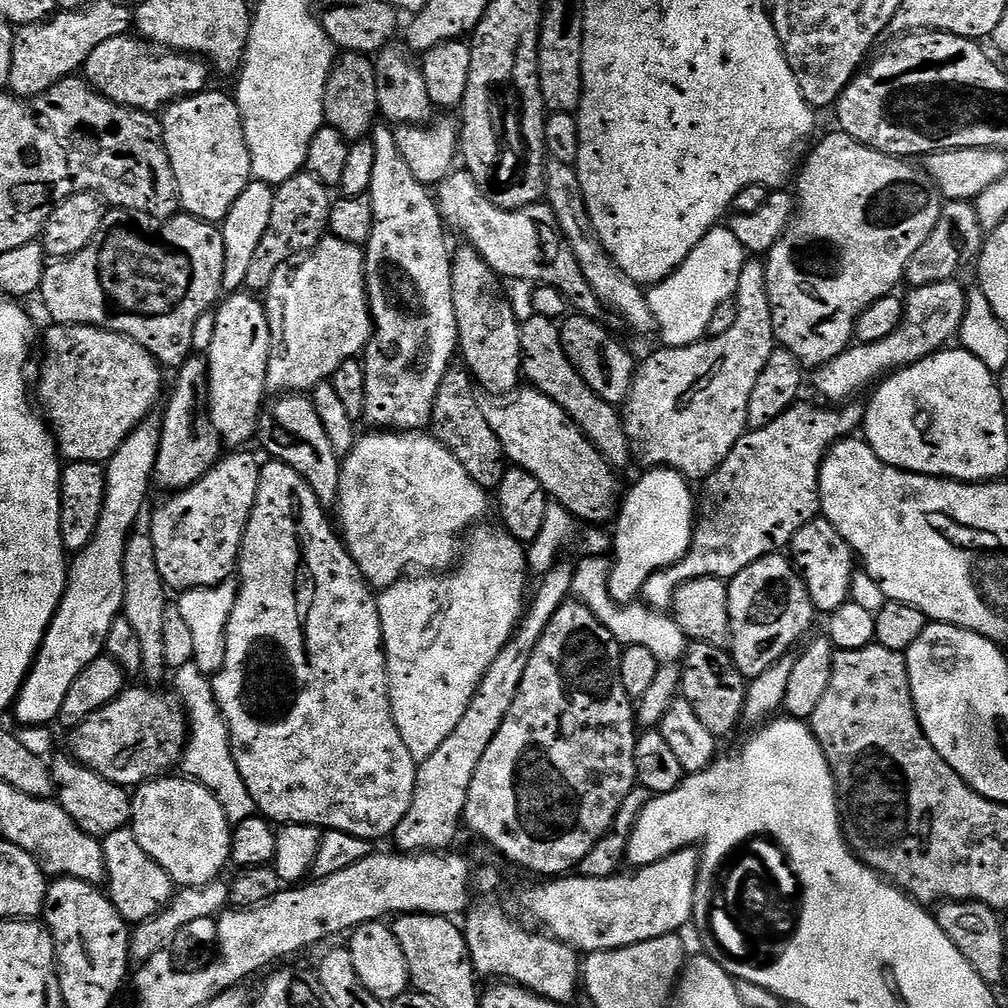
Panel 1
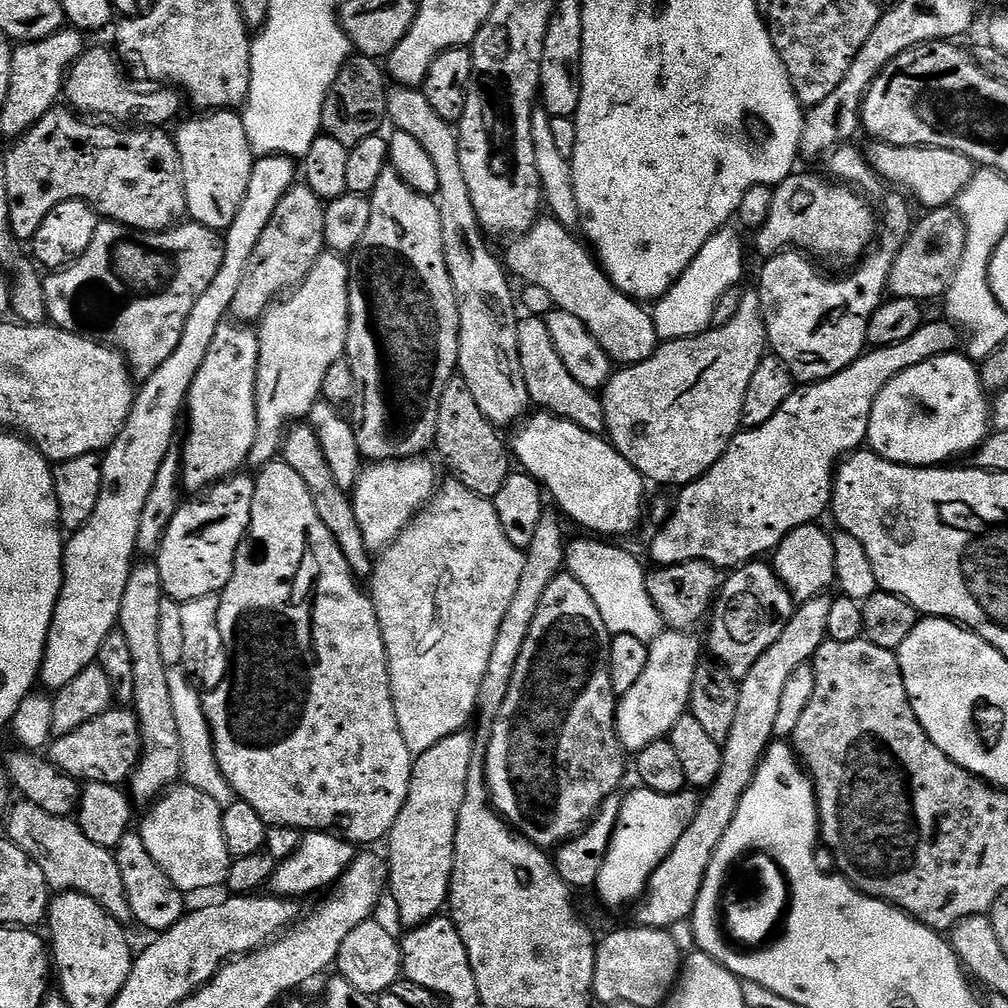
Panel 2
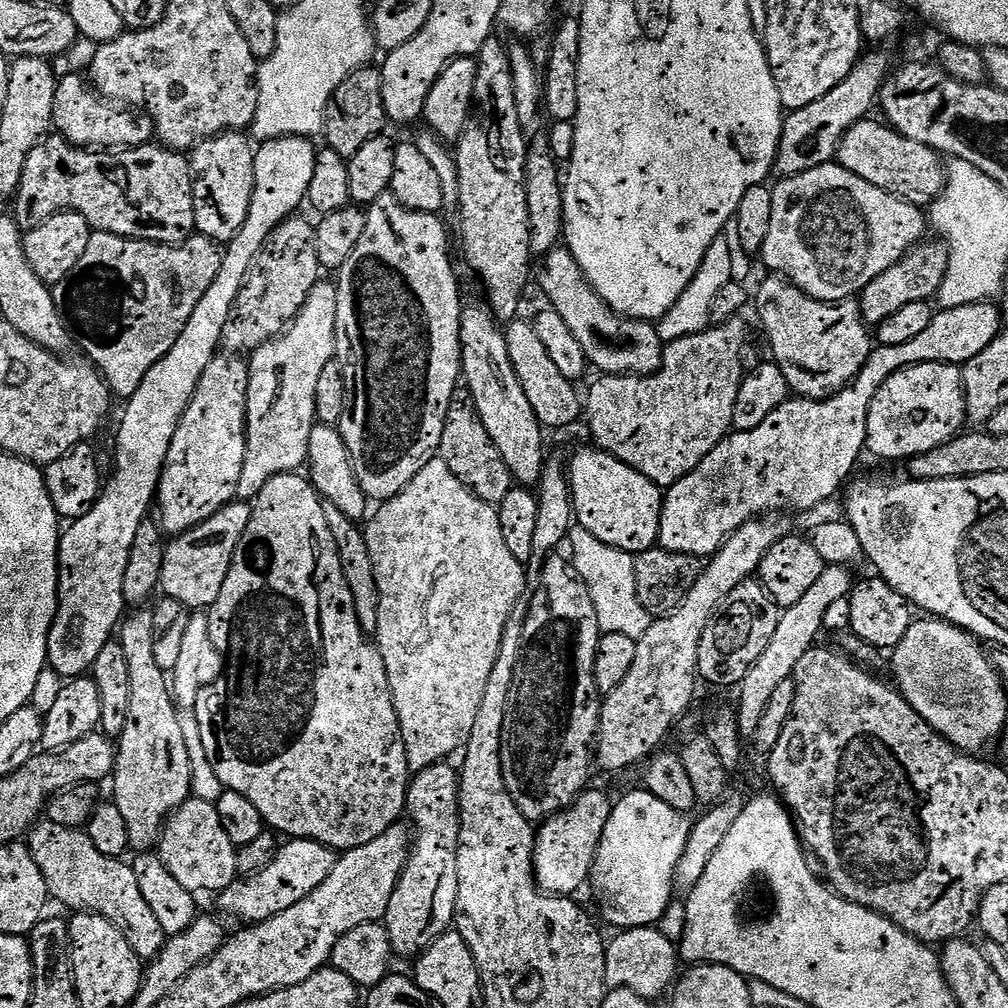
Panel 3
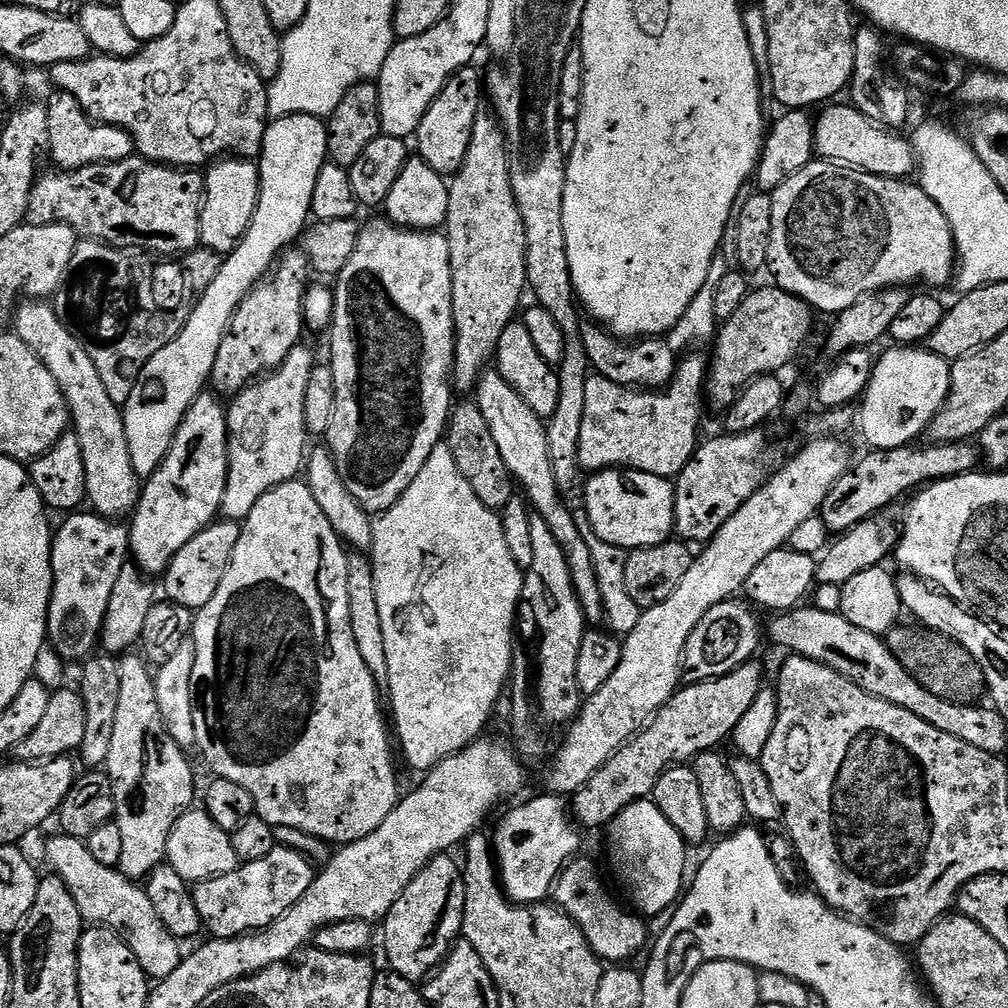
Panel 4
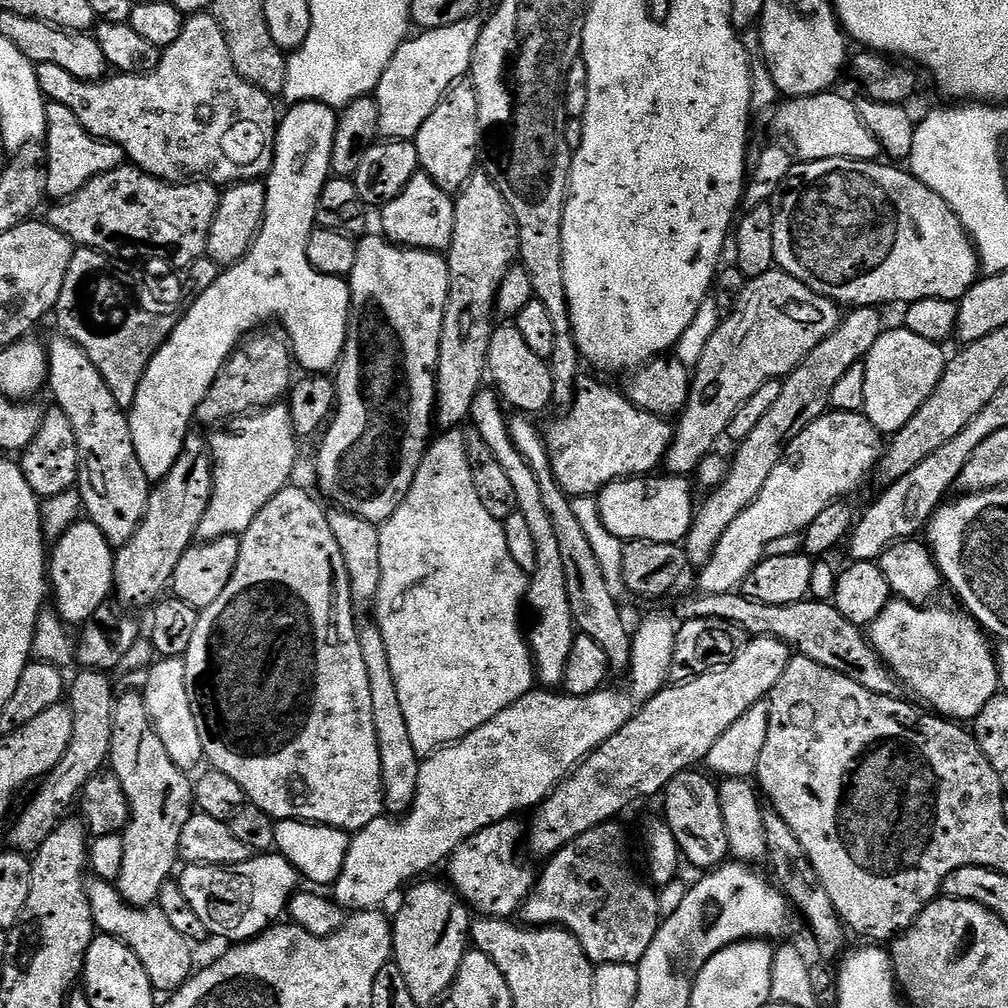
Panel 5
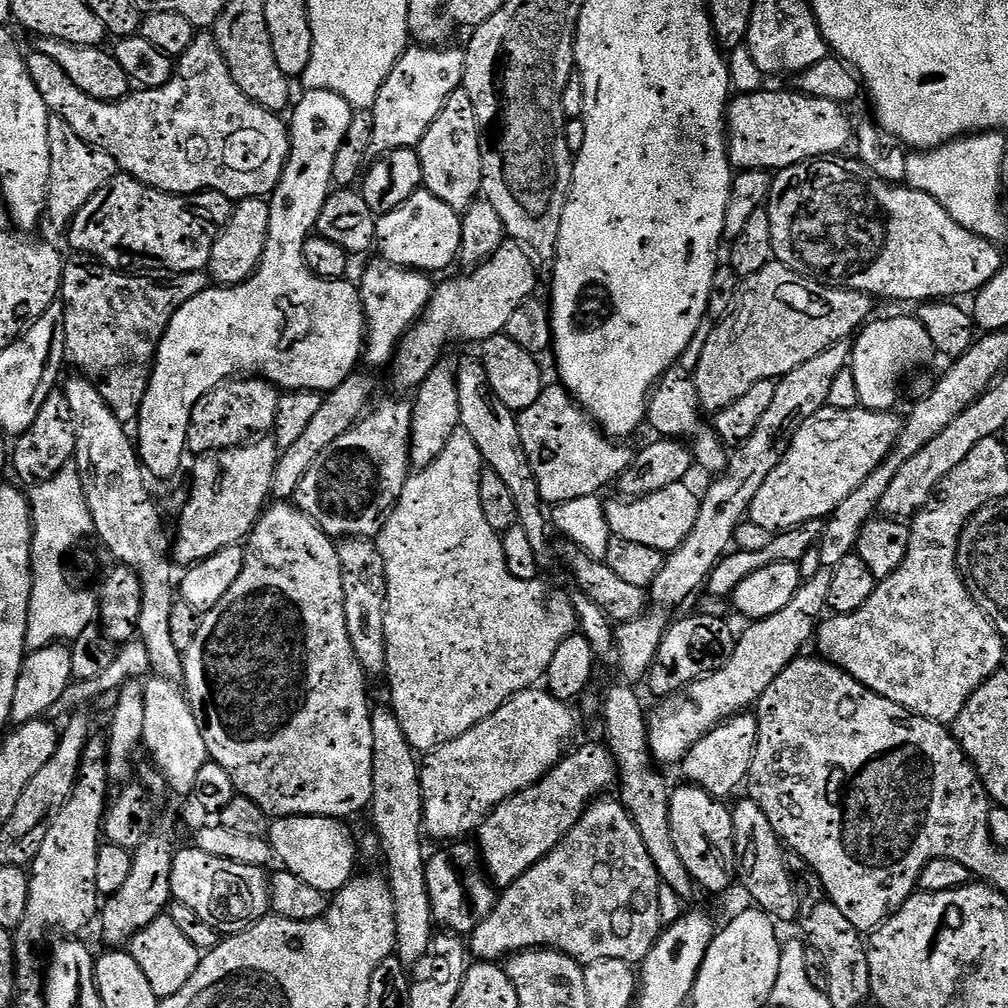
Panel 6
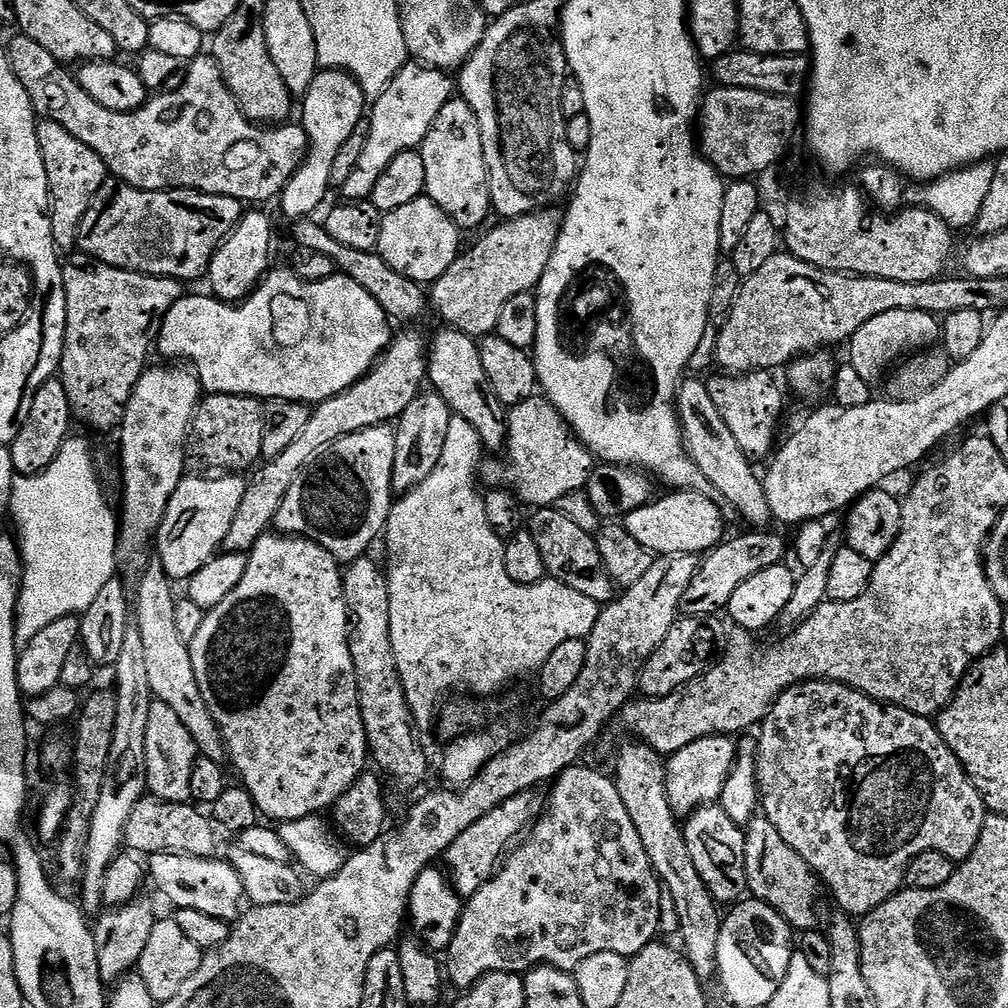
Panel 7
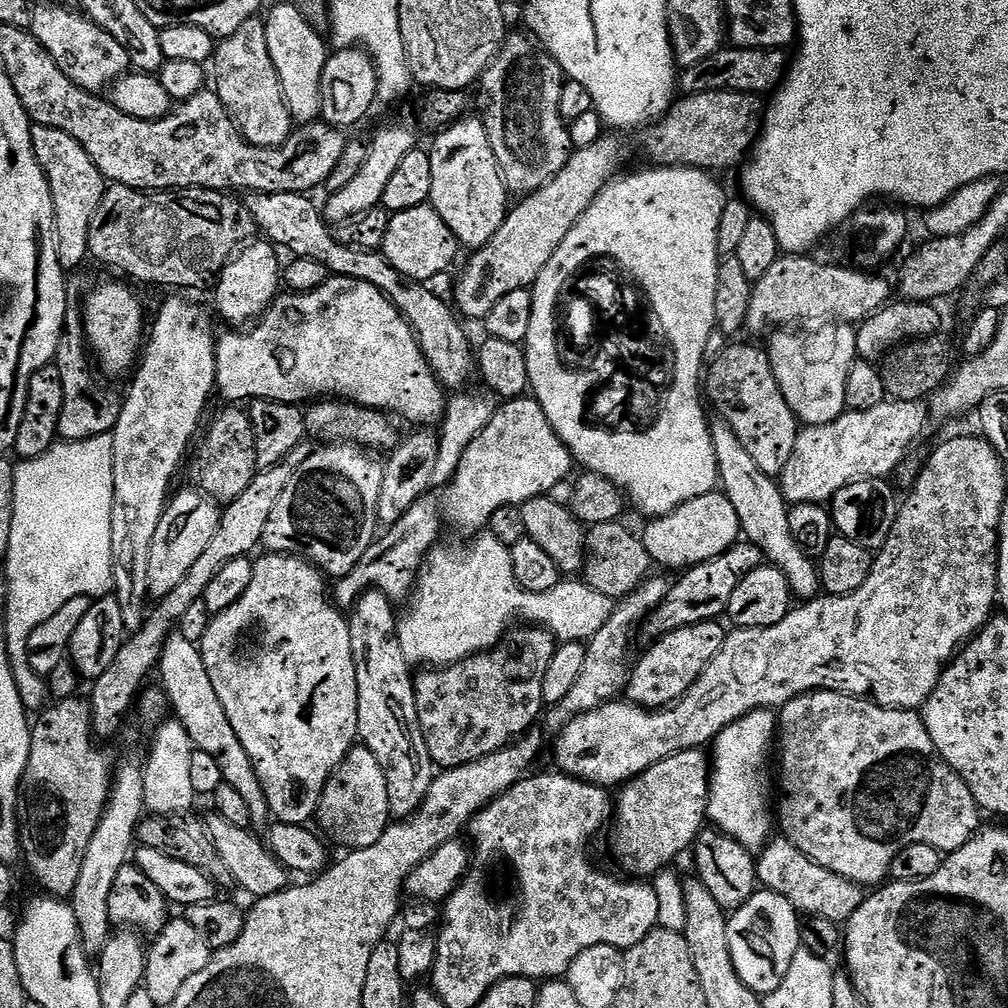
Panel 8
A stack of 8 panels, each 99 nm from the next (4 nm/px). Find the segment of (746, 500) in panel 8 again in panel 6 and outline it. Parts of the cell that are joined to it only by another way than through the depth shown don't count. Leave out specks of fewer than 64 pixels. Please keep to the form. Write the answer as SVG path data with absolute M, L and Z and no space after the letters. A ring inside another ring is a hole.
M673 366L656 381L648 397L647 423L652 423L655 435L660 438L679 438L690 442L695 463L711 474L720 474L728 466L729 453L719 433L711 423L704 424L705 417L700 407L700 395L696 389L696 377L683 366Z

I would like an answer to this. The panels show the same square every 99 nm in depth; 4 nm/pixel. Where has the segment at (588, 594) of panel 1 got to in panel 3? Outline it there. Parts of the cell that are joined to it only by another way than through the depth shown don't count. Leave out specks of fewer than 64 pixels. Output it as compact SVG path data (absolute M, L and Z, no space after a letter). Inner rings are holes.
M573 525L569 532L569 546L572 546L572 561L578 574L591 590L591 601L598 613L601 633L624 634L640 640L649 629L652 617L642 602L638 601L637 578L634 575L635 557L626 551L606 546L594 534L580 525Z

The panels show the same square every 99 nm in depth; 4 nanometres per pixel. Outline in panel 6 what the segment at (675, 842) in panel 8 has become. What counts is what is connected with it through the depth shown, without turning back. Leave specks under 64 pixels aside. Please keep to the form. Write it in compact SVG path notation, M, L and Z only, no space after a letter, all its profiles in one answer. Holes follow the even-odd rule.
M737 714L727 722L711 728L697 744L684 755L682 769L689 785L706 789L711 796L728 798L736 787L748 779L748 771L758 742L758 722L755 715Z

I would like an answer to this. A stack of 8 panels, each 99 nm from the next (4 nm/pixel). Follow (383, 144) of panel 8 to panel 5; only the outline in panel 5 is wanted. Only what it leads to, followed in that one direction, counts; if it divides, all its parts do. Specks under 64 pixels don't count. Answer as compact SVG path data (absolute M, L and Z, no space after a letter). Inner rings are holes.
M476 22L451 24L445 28L430 28L421 31L420 36L413 35L398 46L394 58L390 58L390 66L382 74L378 82L374 99L380 111L380 136L389 140L412 140L418 134L422 122L434 114L440 105L440 99L447 94L453 84L463 81L472 70L472 49L480 37L481 25Z

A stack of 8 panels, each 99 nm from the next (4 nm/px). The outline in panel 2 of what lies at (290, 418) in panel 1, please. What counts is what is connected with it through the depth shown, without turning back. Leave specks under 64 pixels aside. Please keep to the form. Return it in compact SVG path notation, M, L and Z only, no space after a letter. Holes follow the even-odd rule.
M304 422L289 427L284 433L282 459L285 464L294 466L294 471L301 476L302 482L306 482L310 498L314 498L314 510L318 510L318 518L322 518L322 523L326 530L330 530L334 542L338 542L338 550L342 550L342 558L346 558L352 575L357 578L371 577L374 567L373 553L369 552L365 539L362 538L362 528L358 526L351 495L344 492L338 482L334 482L334 474L331 473L330 465L322 454L322 446L318 443L316 429Z

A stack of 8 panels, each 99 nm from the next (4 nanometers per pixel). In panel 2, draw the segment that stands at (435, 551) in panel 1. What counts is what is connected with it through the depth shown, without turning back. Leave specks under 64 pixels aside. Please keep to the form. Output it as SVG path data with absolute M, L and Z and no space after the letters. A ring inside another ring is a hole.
M413 458L410 460L385 460L372 462L361 471L354 491L351 493L354 514L358 518L358 526L362 528L362 538L365 539L369 552L379 554L394 543L422 509L435 497L438 491L436 468L428 458Z

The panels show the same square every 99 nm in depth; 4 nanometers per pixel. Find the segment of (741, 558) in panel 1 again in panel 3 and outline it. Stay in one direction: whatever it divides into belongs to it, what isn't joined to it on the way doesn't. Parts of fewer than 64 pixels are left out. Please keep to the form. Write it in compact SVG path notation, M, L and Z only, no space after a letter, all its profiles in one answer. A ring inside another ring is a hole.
M983 300L977 304L954 306L953 308L940 308L939 311L933 315L930 326L926 326L925 332L916 335L911 342L906 342L903 346L873 347L870 358L866 358L866 366L862 366L860 373L842 390L838 390L832 396L828 396L824 400L789 398L785 404L778 406L778 410L774 410L774 414L770 414L770 418L766 418L766 422L762 422L762 426L754 426L754 430L750 430L749 432L733 431L731 434L725 436L722 442L718 442L718 446L714 446L714 450L710 450L710 454L706 454L706 458L702 458L702 462L698 462L698 466L694 466L694 470L690 470L690 474L686 474L686 478L674 482L672 487L667 489L664 505L662 506L662 518L660 519L659 547L670 550L671 552L686 554L687 556L711 558L746 522L763 517L768 513L779 513L779 508L793 508L796 512L808 512L811 508L816 508L819 504L826 503L844 483L843 488L849 483L850 477L848 478L848 475L855 470L856 463L860 460L860 455L865 455L868 442L870 406L874 402L874 394L878 394L878 390L882 390L882 382L886 382L886 378L890 378L895 372L900 372L902 369L909 368L915 364L954 364L963 366L968 360L974 358L974 354L982 354L982 350L986 350L986 346L990 346L990 342L994 342L994 338L1000 334L1002 321L1000 321L1000 312L995 308L996 306L995 303Z

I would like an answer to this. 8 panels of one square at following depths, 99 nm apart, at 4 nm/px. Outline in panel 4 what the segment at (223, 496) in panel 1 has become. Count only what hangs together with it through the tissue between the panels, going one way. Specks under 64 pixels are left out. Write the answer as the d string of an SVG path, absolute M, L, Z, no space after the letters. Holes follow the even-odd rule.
M227 518L217 519L214 523L211 524L209 528L206 530L202 530L199 532L194 538L190 538L190 542L186 542L186 546L182 546L182 550L178 550L178 554L174 554L174 558L170 562L170 566L168 567L167 572L163 573L162 580L164 580L164 590L162 586L162 592L164 592L169 601L173 604L177 604L178 606L186 606L187 608L191 608L193 610L199 610L206 606L206 602L210 602L210 598L214 598L215 592L218 590L218 586L222 586L222 578L226 574L226 566L230 566L230 558L234 554L234 546L238 546L238 538L240 537L240 529L241 525L237 523L235 520L230 520Z

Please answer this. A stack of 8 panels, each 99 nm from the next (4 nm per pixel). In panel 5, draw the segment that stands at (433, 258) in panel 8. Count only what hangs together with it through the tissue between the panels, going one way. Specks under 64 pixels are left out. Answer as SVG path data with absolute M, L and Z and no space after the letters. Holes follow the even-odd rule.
M423 170L414 174L410 182L388 204L379 209L383 235L402 248L424 248L427 252L447 253L454 238L454 210L456 201L443 192Z

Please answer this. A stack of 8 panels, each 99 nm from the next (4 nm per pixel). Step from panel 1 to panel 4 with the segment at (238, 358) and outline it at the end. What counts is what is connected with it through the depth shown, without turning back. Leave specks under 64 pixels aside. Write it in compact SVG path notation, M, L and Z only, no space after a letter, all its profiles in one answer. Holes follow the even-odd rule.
M202 394L194 401L174 434L174 442L166 458L158 470L154 470L154 474L143 481L140 501L131 517L130 556L144 574L167 572L174 554L178 554L178 550L182 550L190 538L209 528L221 515L220 507L228 481L228 410L223 403L219 404L219 399L216 400L211 400L208 394Z

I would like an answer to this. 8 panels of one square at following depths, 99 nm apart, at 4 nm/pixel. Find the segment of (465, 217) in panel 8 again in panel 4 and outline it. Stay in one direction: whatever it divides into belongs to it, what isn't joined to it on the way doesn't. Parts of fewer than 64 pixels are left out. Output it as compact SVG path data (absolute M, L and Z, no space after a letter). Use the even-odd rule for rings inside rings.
M476 66L459 68L446 82L446 86L434 98L434 102L426 110L416 127L414 139L419 159L425 160L438 174L445 178L456 175L456 171L464 164L466 154L470 150L470 138L476 125L476 117L481 115L480 95L485 95L486 80Z

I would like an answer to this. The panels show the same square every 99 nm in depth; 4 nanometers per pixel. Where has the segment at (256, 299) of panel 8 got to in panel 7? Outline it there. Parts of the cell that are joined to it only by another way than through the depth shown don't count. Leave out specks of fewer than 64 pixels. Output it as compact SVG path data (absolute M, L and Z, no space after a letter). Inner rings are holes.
M245 211L243 219L240 220L232 235L220 245L206 273L206 280L212 283L210 288L211 295L218 300L229 302L239 302L251 296L257 288L260 287L261 281L268 275L273 267L272 261L272 220L264 212Z

